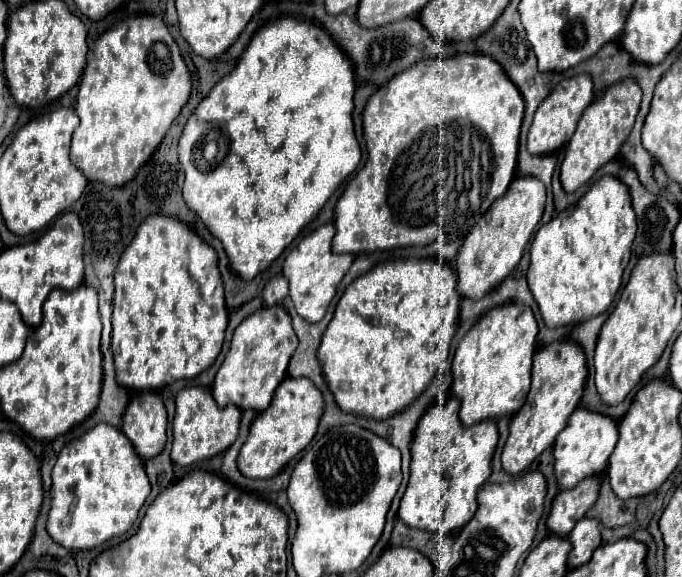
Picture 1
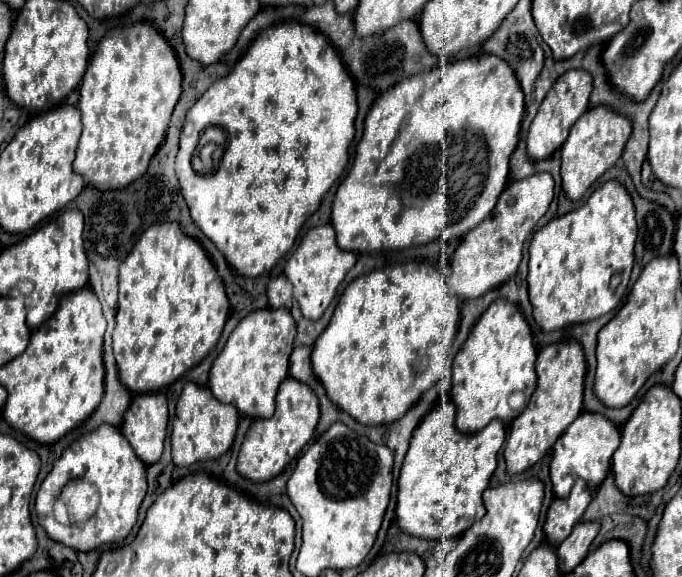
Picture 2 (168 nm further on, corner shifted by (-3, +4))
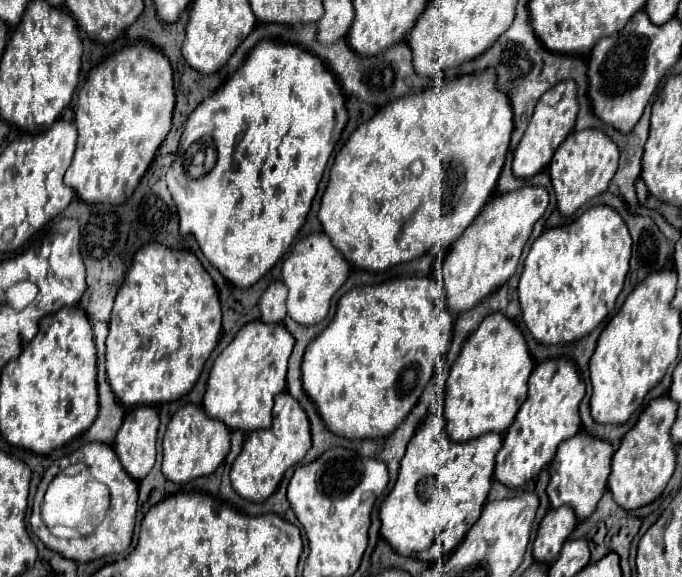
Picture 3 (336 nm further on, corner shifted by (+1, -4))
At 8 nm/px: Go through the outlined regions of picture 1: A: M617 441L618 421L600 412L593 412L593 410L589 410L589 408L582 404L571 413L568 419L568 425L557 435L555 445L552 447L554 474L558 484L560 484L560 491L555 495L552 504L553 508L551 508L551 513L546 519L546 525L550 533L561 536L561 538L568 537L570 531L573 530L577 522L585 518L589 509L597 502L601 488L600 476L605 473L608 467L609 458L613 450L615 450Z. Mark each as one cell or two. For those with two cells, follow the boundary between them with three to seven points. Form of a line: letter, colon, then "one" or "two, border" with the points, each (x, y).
A: two, border (599, 476), (594, 474), (588, 475), (572, 487), (560, 489)

